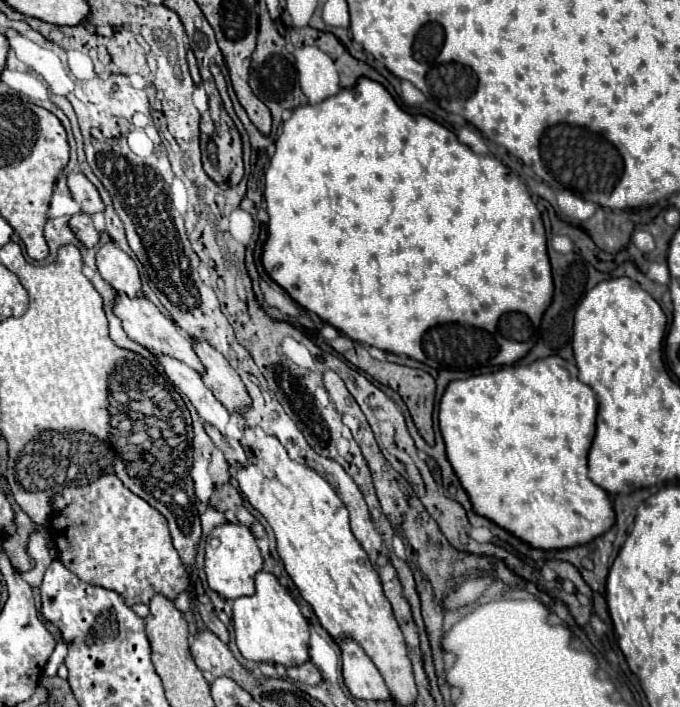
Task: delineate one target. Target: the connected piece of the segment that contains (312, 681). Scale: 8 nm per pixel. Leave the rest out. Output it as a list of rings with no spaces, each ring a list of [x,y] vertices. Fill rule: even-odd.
[[[306,661],[306,663],[298,665],[298,667],[288,667],[288,669],[286,669],[286,673],[288,673],[288,677],[290,677],[290,679],[300,681],[300,683],[306,683],[306,685],[316,685],[316,683],[320,683],[320,681],[322,681],[320,671],[318,671],[318,669],[316,669],[316,665],[314,665],[314,663],[310,663],[310,661]]]

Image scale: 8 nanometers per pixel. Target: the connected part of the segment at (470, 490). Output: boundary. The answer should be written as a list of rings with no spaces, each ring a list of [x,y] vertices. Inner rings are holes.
[[[558,355],[546,357],[546,359],[538,359],[529,365],[512,365],[512,367],[502,367],[500,371],[494,373],[486,373],[486,375],[474,375],[468,379],[458,379],[458,381],[450,381],[442,399],[440,399],[440,409],[438,409],[438,425],[440,425],[440,433],[446,445],[446,457],[460,481],[460,485],[464,487],[464,491],[470,497],[472,509],[474,513],[494,521],[498,527],[506,529],[508,533],[516,535],[518,539],[522,539],[524,543],[528,543],[534,549],[542,549],[542,551],[550,551],[550,549],[568,549],[568,547],[576,547],[576,545],[584,545],[590,543],[592,539],[596,539],[598,535],[606,533],[612,525],[614,525],[614,511],[610,507],[608,501],[608,493],[594,485],[588,479],[588,469],[586,469],[586,455],[588,449],[592,445],[594,439],[594,431],[596,431],[596,409],[598,409],[598,401],[594,391],[584,385],[578,379],[578,369],[574,363],[564,361]]]

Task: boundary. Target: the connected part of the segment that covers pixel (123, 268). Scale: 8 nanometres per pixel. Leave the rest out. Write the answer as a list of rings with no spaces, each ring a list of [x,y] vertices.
[[[114,241],[104,243],[96,253],[96,267],[106,283],[110,283],[116,291],[126,293],[128,297],[142,295],[140,275],[136,263],[116,247]]]

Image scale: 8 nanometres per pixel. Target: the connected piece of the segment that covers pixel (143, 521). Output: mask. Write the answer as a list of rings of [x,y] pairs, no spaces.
[[[100,475],[98,481],[86,487],[66,487],[62,495],[54,495],[54,499],[50,499],[50,505],[54,507],[54,511],[48,531],[58,549],[58,559],[84,583],[116,591],[124,597],[128,605],[148,605],[148,601],[156,593],[174,601],[178,593],[184,593],[188,589],[188,571],[172,545],[172,537],[164,515],[150,507],[144,499],[128,491],[116,475]]]

